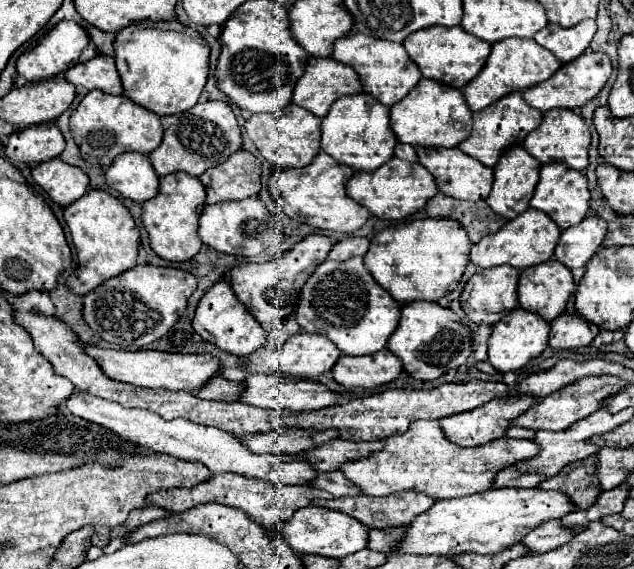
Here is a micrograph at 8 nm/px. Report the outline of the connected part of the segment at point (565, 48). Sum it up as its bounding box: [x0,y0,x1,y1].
[535,20,595,64]

